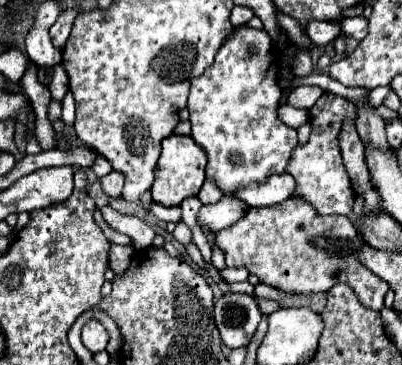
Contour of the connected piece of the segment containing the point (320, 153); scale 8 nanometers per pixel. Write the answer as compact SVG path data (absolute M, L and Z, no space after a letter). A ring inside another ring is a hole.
M323 94L317 100L317 104L311 108L309 118L313 126L311 138L305 146L303 144L295 146L293 156L285 170L287 174L295 178L295 192L291 196L309 202L319 214L345 214L347 216L353 210L355 192L339 156L339 130L343 126L343 120L355 118L355 106L341 96Z

